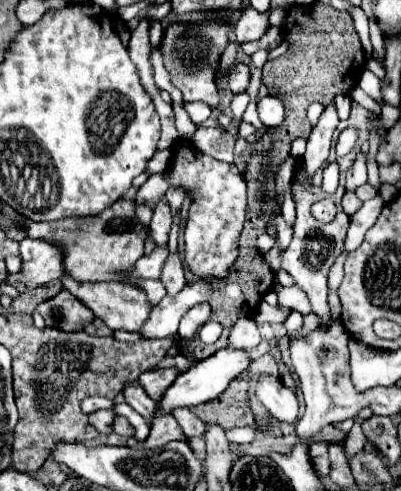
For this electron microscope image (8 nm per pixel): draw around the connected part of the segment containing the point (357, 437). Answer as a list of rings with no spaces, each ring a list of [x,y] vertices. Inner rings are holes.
[[[355,421],[353,429],[349,431],[349,439],[347,439],[347,443],[345,443],[345,455],[347,455],[347,457],[355,457],[359,451],[363,451],[363,443],[365,443],[365,441],[367,441],[367,439],[365,439],[361,427],[359,427],[359,421]]]

